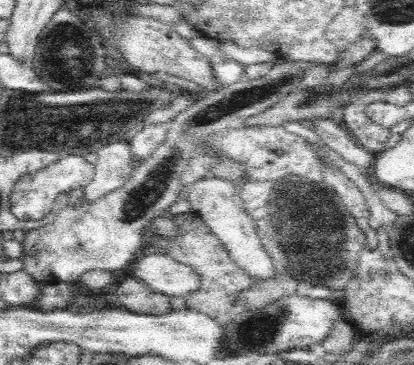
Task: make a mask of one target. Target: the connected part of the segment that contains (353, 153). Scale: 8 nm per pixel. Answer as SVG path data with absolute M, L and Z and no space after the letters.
M319 119L313 121L314 131L325 143L328 150L339 153L347 162L371 169L374 166L375 157L368 150L357 145L340 122L331 119Z

